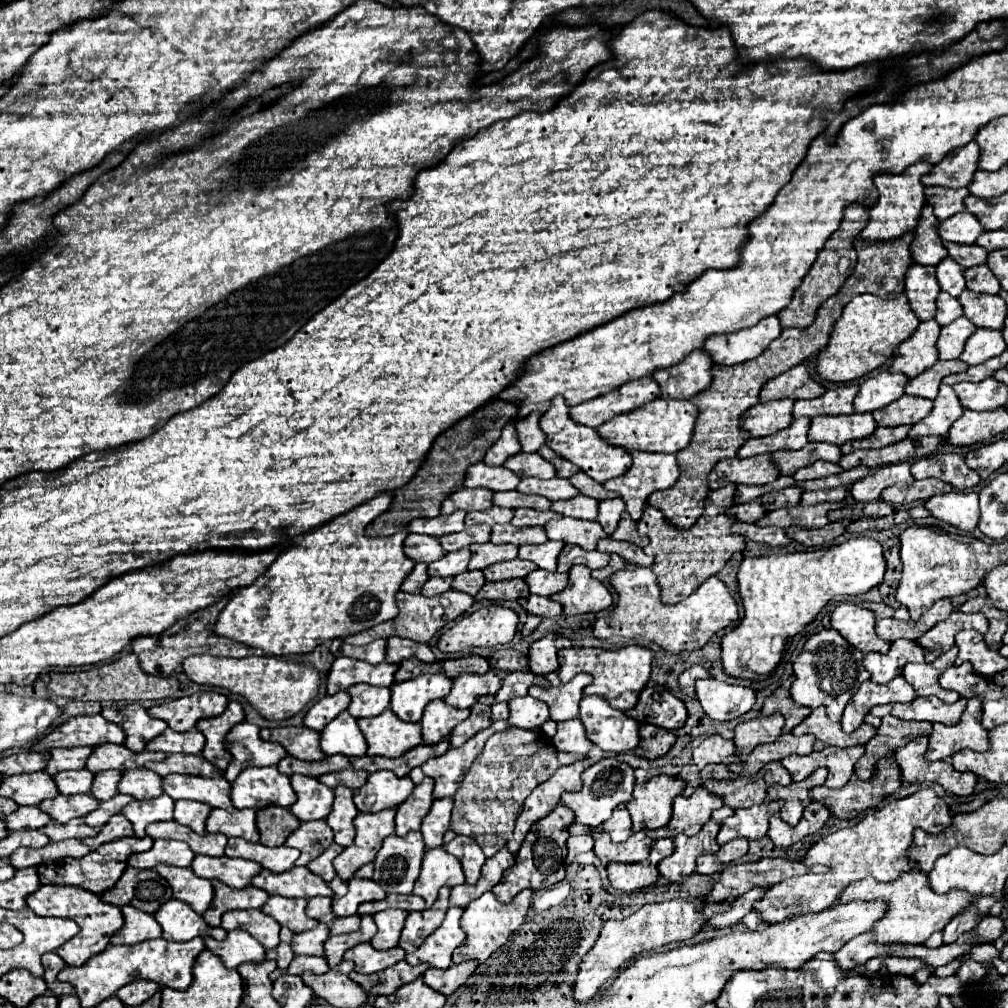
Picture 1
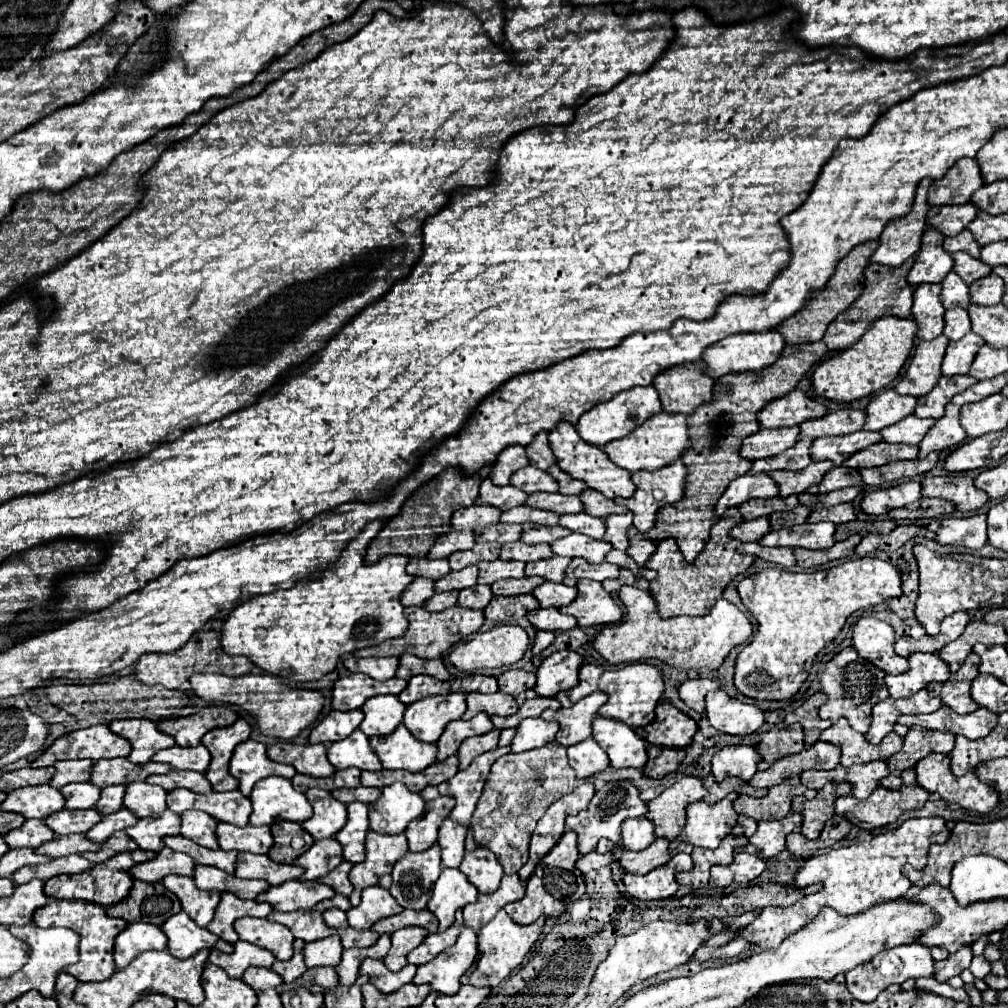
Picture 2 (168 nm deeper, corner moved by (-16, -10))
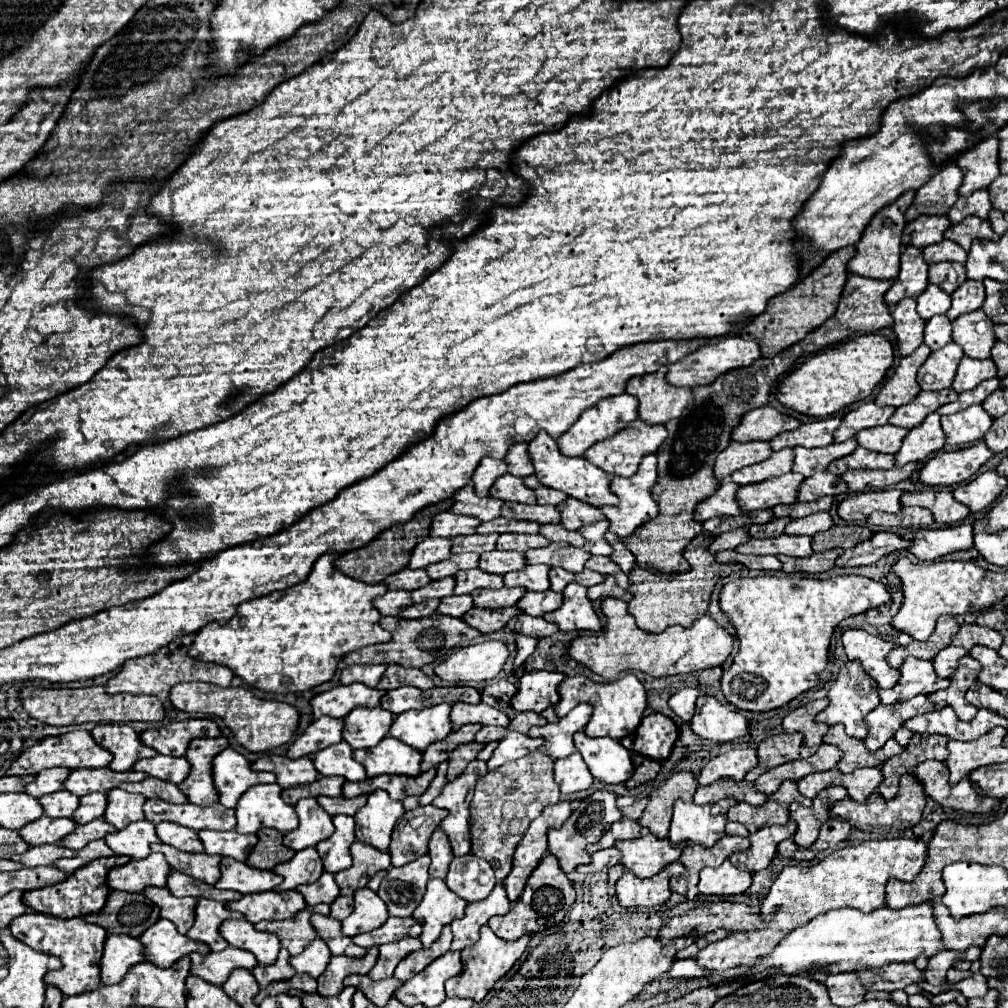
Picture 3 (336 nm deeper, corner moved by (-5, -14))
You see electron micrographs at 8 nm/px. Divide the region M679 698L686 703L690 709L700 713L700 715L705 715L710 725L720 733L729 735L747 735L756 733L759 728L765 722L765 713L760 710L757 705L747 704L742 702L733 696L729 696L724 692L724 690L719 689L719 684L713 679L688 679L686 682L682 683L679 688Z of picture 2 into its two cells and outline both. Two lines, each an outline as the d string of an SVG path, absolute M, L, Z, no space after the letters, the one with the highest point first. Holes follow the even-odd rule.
M688 679L679 688L679 698L690 709L703 715L705 713L705 697L708 692L719 689L719 684L713 679Z
M721 689L707 693L704 715L713 728L729 735L756 733L765 722L765 713L757 705L742 702Z

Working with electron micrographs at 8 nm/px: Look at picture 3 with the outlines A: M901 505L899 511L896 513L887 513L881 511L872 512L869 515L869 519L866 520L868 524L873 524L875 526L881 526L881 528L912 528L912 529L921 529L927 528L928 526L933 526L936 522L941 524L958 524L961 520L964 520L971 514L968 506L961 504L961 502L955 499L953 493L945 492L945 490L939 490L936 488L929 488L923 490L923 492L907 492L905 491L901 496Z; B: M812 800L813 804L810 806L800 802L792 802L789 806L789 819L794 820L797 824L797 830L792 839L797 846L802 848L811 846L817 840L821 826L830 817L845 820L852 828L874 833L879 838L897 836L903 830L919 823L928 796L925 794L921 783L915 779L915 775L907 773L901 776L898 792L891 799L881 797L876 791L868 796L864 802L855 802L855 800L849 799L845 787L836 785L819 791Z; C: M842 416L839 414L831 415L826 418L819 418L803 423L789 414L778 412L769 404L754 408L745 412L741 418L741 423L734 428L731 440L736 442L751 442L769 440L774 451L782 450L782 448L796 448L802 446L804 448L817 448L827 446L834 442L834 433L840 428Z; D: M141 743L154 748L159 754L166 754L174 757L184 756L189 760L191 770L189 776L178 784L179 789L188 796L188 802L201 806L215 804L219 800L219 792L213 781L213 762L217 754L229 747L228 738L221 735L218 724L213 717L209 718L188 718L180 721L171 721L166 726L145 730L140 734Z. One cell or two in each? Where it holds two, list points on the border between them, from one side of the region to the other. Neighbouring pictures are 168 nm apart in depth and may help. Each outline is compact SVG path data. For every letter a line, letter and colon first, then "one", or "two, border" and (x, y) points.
A: two, border (902, 507), (924, 506), (932, 513), (936, 520)
B: two, border (847, 797), (839, 799), (829, 807), (828, 814), (830, 816)
C: two, border (801, 425), (794, 429), (782, 431), (769, 440)
D: two, border (220, 735), (215, 737), (196, 737), (188, 745), (184, 755)

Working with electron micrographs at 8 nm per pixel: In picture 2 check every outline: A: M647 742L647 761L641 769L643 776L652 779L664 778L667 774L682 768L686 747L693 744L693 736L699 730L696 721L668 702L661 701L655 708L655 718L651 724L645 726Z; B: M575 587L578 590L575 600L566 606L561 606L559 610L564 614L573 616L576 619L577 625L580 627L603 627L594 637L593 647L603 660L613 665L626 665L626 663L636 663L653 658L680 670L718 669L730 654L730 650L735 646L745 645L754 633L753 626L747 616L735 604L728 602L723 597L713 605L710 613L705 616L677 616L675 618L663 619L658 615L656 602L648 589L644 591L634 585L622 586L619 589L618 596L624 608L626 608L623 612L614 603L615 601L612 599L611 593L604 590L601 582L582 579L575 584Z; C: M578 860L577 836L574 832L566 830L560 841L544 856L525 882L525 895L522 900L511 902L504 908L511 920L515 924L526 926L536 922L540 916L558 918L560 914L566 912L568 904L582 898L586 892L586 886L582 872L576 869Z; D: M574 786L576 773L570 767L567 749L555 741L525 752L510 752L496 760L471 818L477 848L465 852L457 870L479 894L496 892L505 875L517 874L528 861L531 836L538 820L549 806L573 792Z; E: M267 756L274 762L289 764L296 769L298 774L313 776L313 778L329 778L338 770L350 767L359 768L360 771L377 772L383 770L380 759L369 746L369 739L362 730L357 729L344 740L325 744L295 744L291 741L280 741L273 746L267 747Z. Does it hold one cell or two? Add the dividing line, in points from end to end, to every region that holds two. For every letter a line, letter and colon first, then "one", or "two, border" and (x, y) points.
A: two, border (648, 744), (666, 747), (683, 749)
B: two, border (624, 612), (619, 623), (602, 626)
C: one
D: two, border (477, 846), (487, 847), (493, 853), (505, 874)
E: two, border (327, 745), (327, 760), (336, 770)

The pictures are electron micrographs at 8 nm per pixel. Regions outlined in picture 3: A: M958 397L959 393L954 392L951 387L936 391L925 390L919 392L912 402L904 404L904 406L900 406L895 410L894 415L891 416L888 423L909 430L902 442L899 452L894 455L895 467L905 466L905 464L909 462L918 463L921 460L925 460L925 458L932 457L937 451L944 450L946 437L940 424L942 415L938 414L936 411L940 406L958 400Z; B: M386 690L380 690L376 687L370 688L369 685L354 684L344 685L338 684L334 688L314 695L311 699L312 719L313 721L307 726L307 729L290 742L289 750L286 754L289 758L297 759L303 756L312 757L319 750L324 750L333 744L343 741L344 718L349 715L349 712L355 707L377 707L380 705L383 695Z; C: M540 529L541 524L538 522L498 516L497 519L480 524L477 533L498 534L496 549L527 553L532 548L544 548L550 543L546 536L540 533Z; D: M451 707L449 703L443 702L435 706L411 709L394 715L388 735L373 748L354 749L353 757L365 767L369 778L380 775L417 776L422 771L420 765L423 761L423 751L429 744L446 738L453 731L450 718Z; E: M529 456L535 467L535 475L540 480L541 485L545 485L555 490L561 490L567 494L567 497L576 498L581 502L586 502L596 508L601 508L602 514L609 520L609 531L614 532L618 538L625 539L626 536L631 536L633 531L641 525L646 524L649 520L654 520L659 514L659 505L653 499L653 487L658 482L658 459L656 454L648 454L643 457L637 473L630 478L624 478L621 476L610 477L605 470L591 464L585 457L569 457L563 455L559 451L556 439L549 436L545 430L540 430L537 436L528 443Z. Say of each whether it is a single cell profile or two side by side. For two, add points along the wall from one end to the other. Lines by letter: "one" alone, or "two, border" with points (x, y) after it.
A: two, border (935, 412), (930, 413), (918, 425), (909, 430)
B: two, border (313, 719), (317, 719), (325, 714), (343, 719)
C: two, border (539, 533), (505, 532), (499, 535)
D: two, border (388, 735), (396, 737), (422, 753)
E: two, border (611, 478), (609, 486), (618, 498), (618, 503), (616, 505), (606, 504), (600, 507)

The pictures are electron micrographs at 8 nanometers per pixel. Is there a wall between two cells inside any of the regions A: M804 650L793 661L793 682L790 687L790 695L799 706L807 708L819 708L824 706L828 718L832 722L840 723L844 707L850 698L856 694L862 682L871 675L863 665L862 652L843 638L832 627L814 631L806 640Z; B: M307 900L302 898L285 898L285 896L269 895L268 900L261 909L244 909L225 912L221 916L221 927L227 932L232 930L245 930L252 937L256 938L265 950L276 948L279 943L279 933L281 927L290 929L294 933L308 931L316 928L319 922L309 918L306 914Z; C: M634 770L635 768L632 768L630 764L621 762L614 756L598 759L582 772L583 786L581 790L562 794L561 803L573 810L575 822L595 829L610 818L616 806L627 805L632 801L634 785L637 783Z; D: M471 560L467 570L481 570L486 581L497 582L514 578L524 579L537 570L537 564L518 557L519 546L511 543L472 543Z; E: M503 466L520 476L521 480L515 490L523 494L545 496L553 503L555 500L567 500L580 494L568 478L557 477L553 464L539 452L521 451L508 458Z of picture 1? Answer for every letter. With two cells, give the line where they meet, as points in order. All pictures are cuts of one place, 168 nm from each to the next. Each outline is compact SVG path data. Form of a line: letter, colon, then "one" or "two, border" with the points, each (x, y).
A: one
B: two, border (261, 908), (271, 917), (281, 926)
C: one
D: two, border (517, 557), (496, 561), (487, 565), (483, 570)
E: two, border (556, 477), (524, 476), (521, 479)

